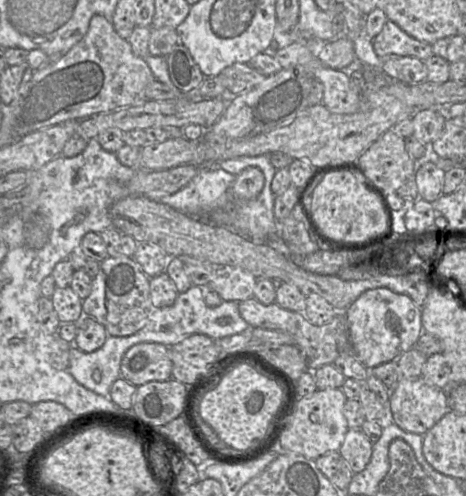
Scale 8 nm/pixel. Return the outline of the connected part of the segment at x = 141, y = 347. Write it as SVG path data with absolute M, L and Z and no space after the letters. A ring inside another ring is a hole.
M154 342L138 343L129 348L120 364L120 377L135 386L172 377L169 347Z

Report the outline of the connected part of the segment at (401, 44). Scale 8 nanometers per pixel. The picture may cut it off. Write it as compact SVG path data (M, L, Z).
M387 20L381 32L372 39L372 44L380 58L399 55L425 61L433 55L432 45L411 37L390 20Z

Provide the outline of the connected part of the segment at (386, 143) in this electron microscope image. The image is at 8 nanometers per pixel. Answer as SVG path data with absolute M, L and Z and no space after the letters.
M392 130L373 142L357 162L366 176L385 193L402 186L417 170L417 161L407 152L404 138Z

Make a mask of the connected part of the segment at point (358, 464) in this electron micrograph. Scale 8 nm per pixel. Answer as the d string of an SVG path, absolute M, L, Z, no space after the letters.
M349 428L339 449L353 473L359 473L369 463L372 456L373 443L361 429Z

